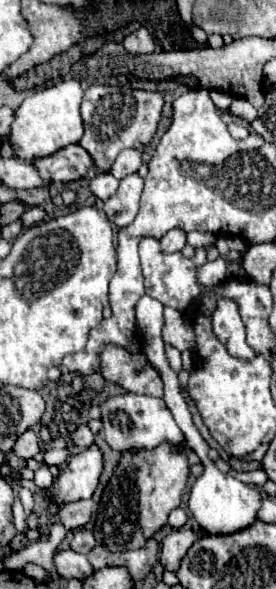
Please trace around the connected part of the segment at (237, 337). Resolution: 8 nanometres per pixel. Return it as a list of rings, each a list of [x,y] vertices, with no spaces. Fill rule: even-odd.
[[[222,298],[212,316],[212,324],[214,324],[214,334],[228,348],[232,356],[242,358],[242,360],[254,358],[254,352],[246,344],[246,332],[238,314],[236,302]]]

